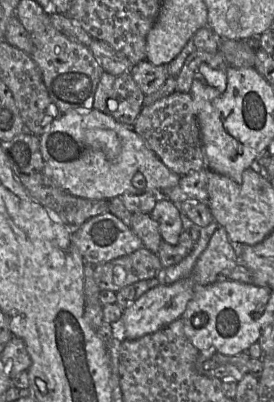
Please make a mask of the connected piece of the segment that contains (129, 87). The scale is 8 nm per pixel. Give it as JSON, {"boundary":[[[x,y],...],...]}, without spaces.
{"boundary":[[[129,72],[115,77],[110,97],[107,99],[106,113],[118,122],[132,126],[143,108],[145,94],[135,83]]]}

